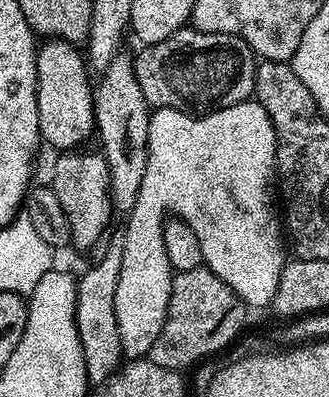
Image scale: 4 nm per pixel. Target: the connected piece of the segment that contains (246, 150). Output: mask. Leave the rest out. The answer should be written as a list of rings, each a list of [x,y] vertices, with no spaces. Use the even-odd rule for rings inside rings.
[[[255,101],[230,105],[221,111],[209,111],[207,115],[187,115],[185,111],[175,111],[169,107],[155,108],[150,114],[150,131],[148,133],[148,156],[146,157],[146,173],[142,173],[142,185],[138,189],[138,197],[134,201],[132,210],[127,212],[128,224],[124,227],[124,239],[120,243],[122,249],[122,269],[118,273],[118,289],[114,293],[114,317],[118,321],[118,337],[122,341],[122,356],[125,360],[143,359],[150,353],[150,345],[158,341],[158,333],[162,333],[162,325],[166,321],[168,302],[170,301],[170,289],[172,288],[172,276],[174,274],[170,261],[166,257],[166,245],[162,245],[162,229],[165,219],[169,216],[186,221],[190,229],[198,237],[198,245],[202,245],[202,257],[205,264],[219,277],[234,289],[234,293],[249,308],[267,308],[272,302],[274,293],[278,289],[280,274],[286,262],[284,256],[284,243],[286,247],[286,235],[282,230],[282,219],[278,214],[278,207],[272,204],[274,199],[274,176],[276,175],[276,134],[274,125],[262,109],[262,105]]]

